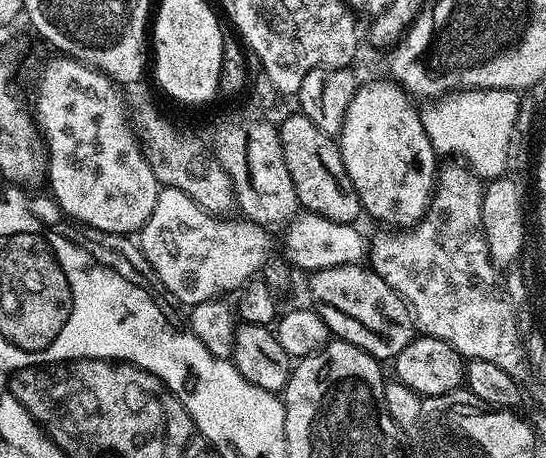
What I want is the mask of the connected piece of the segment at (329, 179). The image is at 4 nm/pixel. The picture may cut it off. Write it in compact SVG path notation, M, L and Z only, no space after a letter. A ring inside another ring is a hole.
M296 113L287 115L282 122L279 122L279 133L283 144L283 160L287 160L287 172L291 172L291 184L295 184L298 203L308 213L318 214L327 220L356 223L358 221L356 218L362 217L363 214L361 201L355 184L351 184L351 176L347 176L340 145L335 141L334 135L323 132L316 121L313 123L308 113Z

